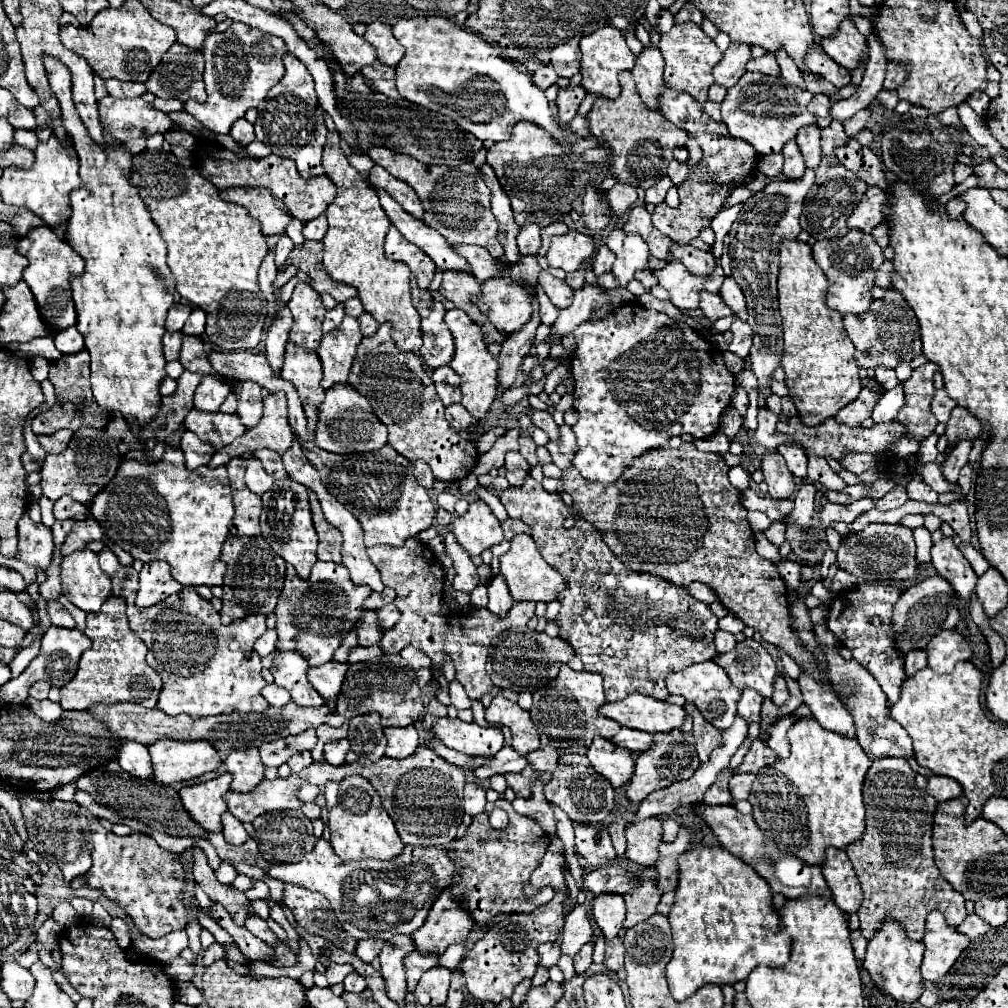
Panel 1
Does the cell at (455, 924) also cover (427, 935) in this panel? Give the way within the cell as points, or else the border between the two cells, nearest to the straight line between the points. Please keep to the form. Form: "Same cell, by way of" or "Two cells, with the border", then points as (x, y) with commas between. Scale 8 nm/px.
Same cell, by way of (440, 928)

